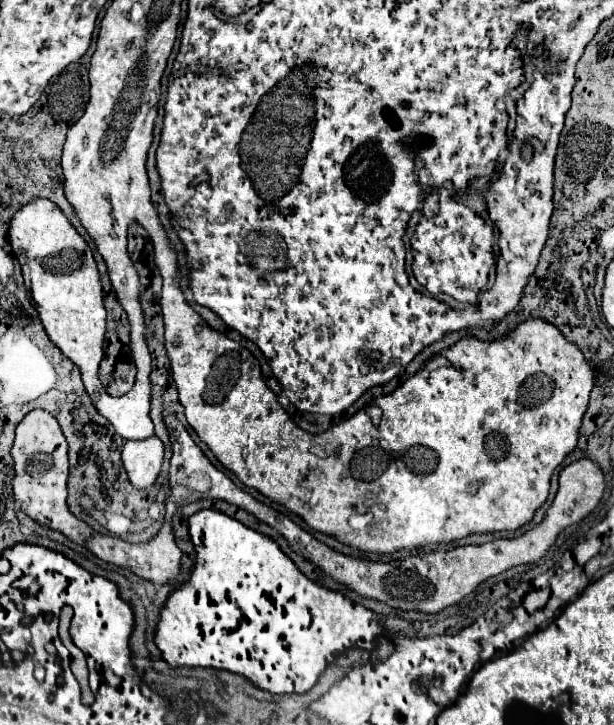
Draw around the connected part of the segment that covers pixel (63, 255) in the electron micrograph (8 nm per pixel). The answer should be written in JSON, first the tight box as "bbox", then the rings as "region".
{"bbox":[9,198,107,362],"region":[[[47,198],[31,200],[13,216],[9,238],[41,324],[49,336],[55,336],[55,346],[73,362],[103,360],[107,332],[105,292],[89,242],[75,230],[65,212]]]}

